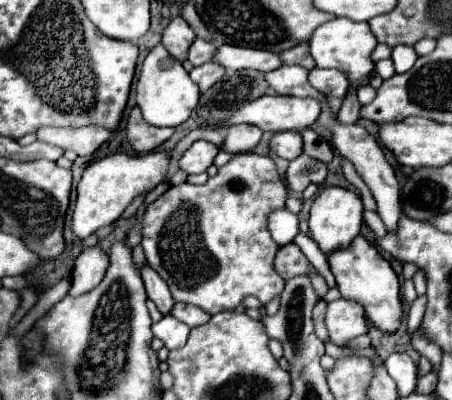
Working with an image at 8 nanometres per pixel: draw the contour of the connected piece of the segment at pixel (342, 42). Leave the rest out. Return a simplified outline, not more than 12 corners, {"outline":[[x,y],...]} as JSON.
{"outline":[[337,17],[315,29],[317,67],[341,69],[353,85],[373,71],[367,23]]}

